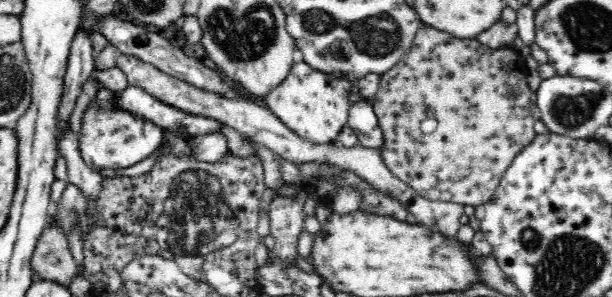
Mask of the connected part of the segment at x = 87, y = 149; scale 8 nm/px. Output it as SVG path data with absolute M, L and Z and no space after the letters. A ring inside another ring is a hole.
M97 80L99 91L89 101L81 117L81 128L78 132L80 151L84 163L91 169L98 168L125 169L147 159L152 153L159 150L163 143L161 126L155 125L143 116L117 106L117 101L122 97L122 92L111 91L105 83Z

